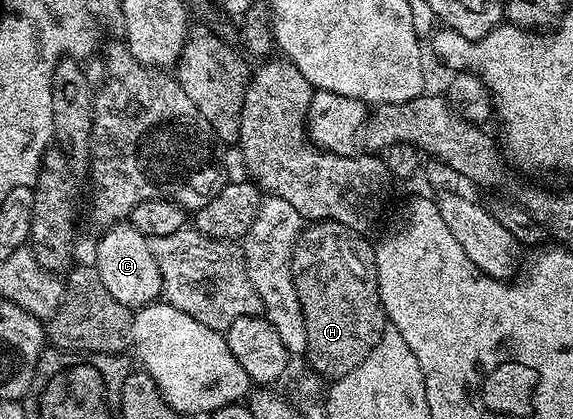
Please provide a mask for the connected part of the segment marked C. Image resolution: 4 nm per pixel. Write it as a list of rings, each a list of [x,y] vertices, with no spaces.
[[[127,223],[108,226],[102,233],[105,234],[102,235],[101,242],[97,245],[95,268],[99,271],[99,279],[103,279],[103,287],[107,287],[107,291],[111,291],[112,297],[119,299],[119,303],[123,303],[128,309],[134,311],[156,302],[161,297],[161,276],[159,263],[155,263],[155,255],[151,255],[149,238],[139,235],[139,231],[135,231],[135,227]]]

